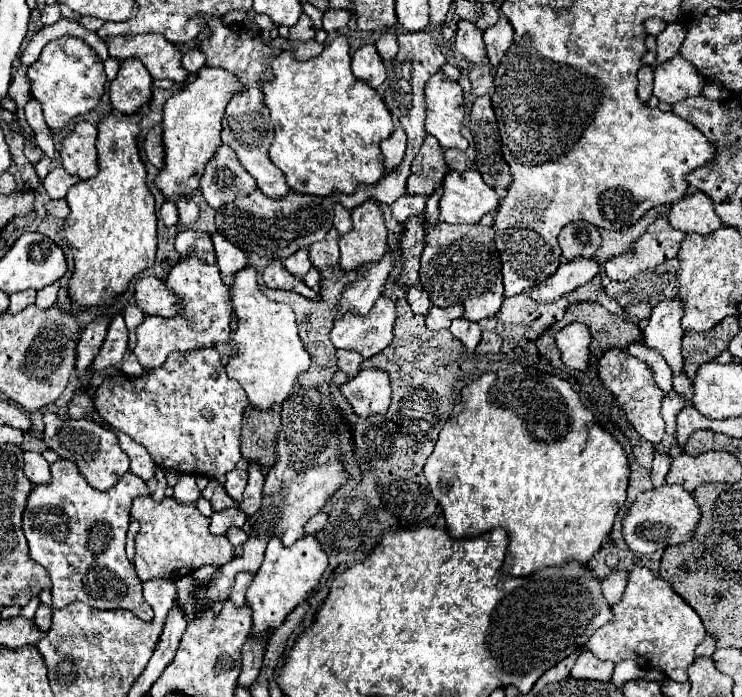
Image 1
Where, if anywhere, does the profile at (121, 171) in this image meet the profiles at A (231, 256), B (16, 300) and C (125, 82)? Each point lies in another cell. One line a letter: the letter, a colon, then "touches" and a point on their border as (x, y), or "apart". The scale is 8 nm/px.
A: apart
B: apart
C: touches (129, 113)

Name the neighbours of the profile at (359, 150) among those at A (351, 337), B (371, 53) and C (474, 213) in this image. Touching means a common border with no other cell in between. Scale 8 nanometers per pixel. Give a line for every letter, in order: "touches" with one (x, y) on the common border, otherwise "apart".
A: apart
B: touches (358, 77)
C: apart

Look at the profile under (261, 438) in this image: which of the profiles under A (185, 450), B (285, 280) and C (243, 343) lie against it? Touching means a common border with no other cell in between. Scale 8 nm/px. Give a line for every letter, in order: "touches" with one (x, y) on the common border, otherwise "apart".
A: touches (240, 431)
B: apart
C: touches (259, 407)

